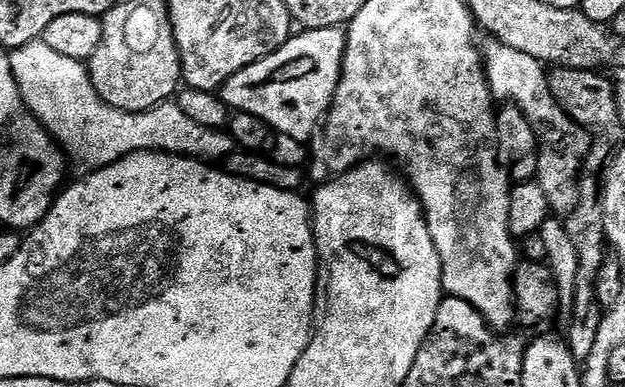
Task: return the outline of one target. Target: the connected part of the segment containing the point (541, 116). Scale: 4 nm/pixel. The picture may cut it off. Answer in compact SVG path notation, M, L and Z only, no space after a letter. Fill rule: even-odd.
M493 40L481 47L482 61L486 67L486 79L491 96L502 104L518 106L534 126L538 134L537 184L544 190L545 199L554 216L571 214L580 196L579 178L582 176L582 162L590 150L590 135L566 114L566 109L552 96L548 70L543 63L532 60L508 44Z

